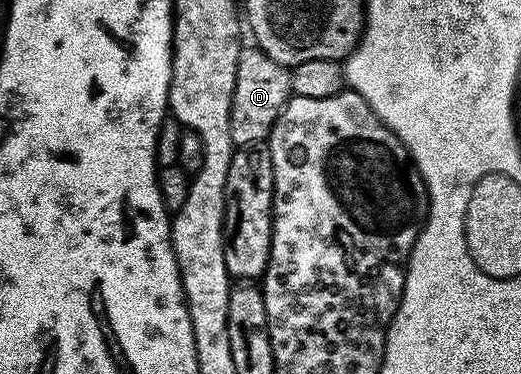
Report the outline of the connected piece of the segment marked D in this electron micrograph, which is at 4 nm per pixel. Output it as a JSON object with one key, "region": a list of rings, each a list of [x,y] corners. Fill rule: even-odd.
{"region":[[[255,45],[241,46],[230,109],[230,137],[233,144],[237,148],[263,144],[291,95],[292,76],[289,68],[274,61]]]}

